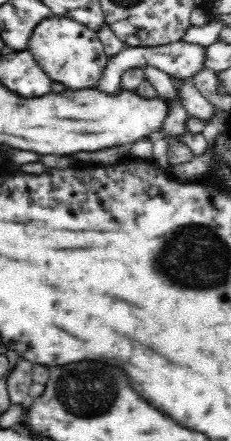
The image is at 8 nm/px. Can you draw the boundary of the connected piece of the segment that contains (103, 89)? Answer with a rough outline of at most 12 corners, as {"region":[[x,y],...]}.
{"region":[[183,41],[163,47],[125,47],[111,57],[93,87],[123,91],[129,69],[157,67],[191,79],[203,67],[205,47]]}

